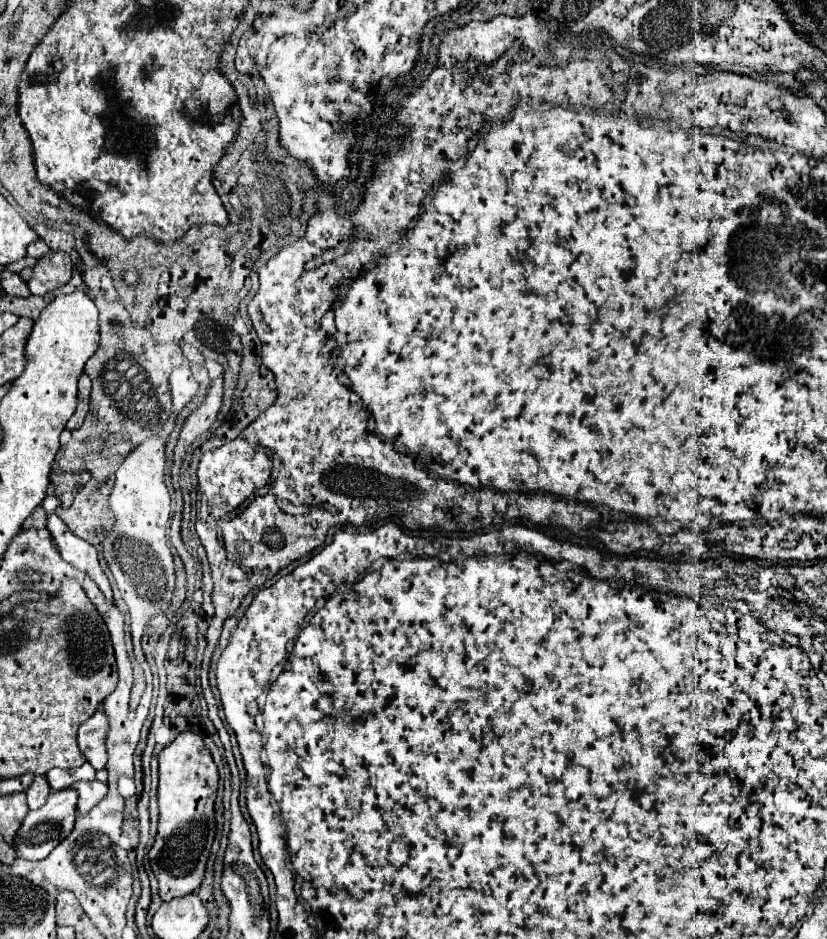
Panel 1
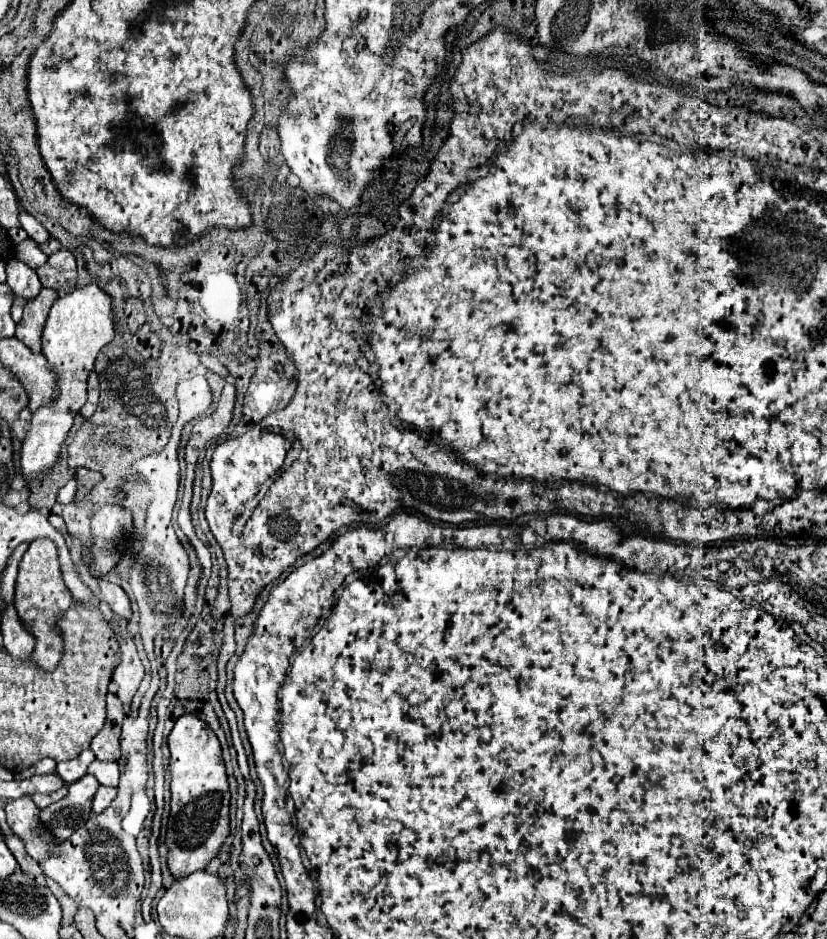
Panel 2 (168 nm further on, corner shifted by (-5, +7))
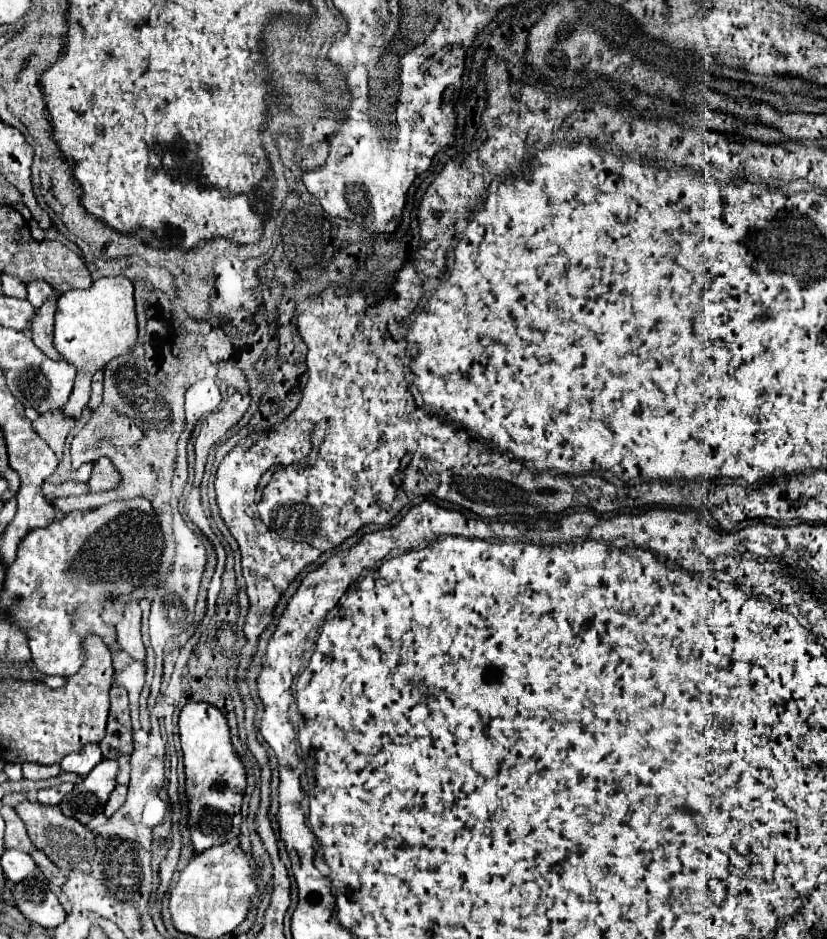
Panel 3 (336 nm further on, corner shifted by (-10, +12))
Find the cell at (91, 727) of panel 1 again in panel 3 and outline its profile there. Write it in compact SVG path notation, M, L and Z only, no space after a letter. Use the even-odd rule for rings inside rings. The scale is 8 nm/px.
M114 684L110 690L110 716L106 736L100 742L104 758L118 758L122 754L132 754L132 726L128 712L128 692L126 688Z

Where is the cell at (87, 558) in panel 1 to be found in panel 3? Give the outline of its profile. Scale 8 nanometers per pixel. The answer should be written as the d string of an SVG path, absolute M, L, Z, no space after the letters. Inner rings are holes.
M136 600L124 604L124 620L116 624L118 644L136 660L144 660L144 644L140 638L140 606Z

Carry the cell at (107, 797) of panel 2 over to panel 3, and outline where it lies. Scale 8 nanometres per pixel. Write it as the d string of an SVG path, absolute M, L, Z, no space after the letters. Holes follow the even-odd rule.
M116 786L116 788L112 790L112 794L110 794L108 802L106 802L106 808L104 808L104 814L106 814L108 818L110 818L110 816L124 804L124 800L126 800L126 792L128 792L126 786Z

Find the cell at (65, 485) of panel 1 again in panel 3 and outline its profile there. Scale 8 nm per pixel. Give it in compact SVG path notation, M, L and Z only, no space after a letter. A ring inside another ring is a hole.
M100 458L94 462L92 468L92 476L88 480L88 488L90 492L104 492L110 490L114 486L118 486L120 482L120 474L116 472L116 468L112 466L112 462L108 458Z

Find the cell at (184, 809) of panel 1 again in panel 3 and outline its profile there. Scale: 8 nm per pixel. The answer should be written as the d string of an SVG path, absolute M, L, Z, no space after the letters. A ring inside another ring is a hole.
M188 702L178 720L180 742L186 766L188 832L194 854L224 844L240 834L240 804L246 788L246 772L230 742L230 728L224 714L206 702Z

